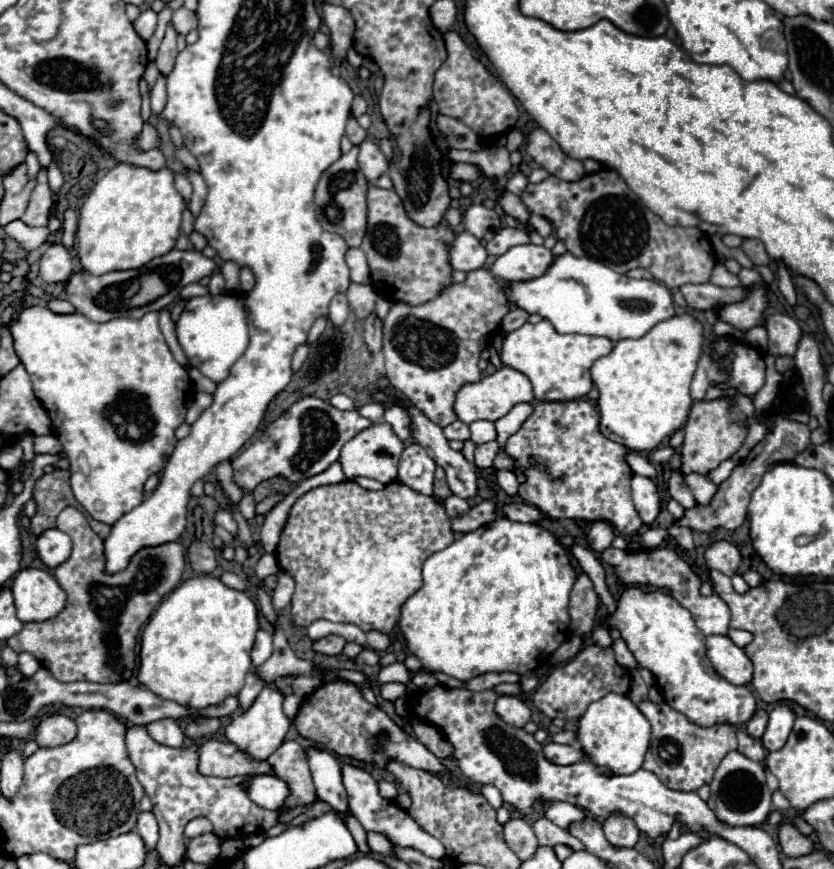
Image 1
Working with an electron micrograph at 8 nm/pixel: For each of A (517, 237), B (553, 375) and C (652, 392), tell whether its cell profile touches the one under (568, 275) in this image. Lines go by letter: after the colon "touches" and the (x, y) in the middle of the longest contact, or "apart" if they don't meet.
A: apart
B: touches (576, 333)
C: touches (647, 332)

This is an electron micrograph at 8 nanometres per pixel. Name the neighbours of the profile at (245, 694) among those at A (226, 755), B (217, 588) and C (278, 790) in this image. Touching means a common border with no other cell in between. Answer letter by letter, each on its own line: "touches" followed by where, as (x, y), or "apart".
A: apart
B: touches (244, 681)
C: apart

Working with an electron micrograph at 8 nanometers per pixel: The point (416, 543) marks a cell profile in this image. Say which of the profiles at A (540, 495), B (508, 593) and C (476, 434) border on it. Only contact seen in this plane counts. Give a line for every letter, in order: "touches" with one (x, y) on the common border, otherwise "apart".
A: apart
B: touches (422, 578)
C: apart

